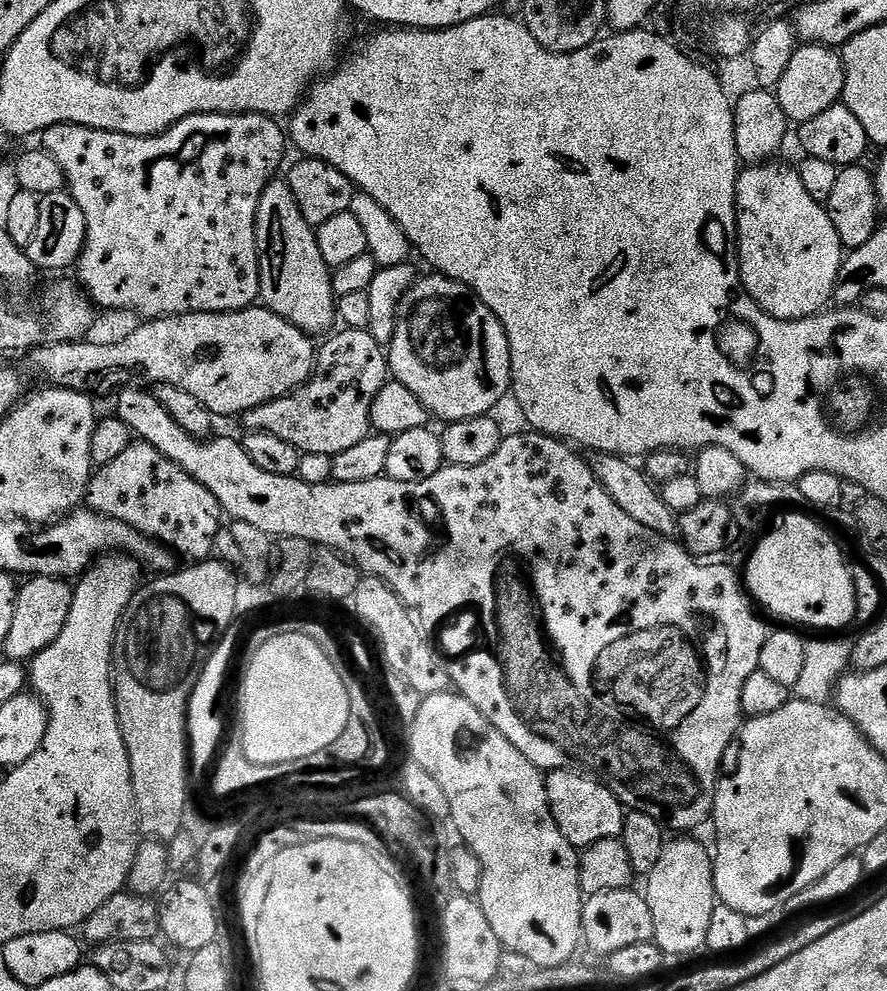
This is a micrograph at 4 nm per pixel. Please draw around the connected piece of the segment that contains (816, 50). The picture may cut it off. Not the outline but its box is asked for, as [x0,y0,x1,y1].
[774,44,844,126]

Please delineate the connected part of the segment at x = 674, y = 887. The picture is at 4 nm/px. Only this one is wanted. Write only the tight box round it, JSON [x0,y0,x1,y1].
[646,838,718,957]

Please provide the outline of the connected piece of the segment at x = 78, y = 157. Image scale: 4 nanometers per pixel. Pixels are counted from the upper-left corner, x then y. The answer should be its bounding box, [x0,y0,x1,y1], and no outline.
[42,112,286,321]

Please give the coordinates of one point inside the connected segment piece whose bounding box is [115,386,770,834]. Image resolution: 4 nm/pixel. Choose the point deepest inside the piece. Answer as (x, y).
(592, 644)

